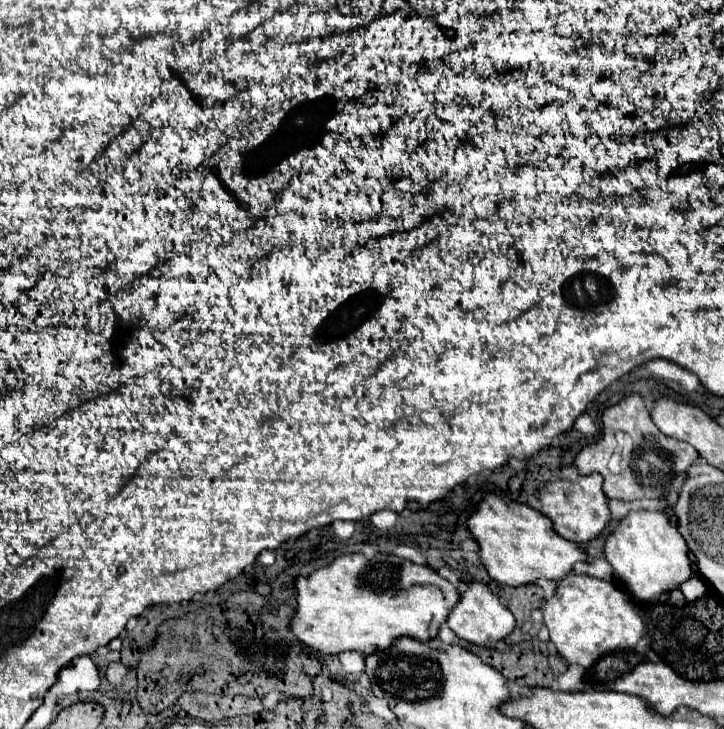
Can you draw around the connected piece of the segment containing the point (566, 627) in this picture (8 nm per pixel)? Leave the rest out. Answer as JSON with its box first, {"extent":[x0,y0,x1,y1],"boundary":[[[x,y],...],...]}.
{"extent":[541,573,646,667],"boundary":[[[569,573],[563,577],[553,597],[541,605],[541,613],[559,655],[565,657],[567,663],[581,667],[591,667],[611,651],[635,649],[637,641],[646,633],[641,614],[631,605],[629,595],[611,581],[591,575]]]}

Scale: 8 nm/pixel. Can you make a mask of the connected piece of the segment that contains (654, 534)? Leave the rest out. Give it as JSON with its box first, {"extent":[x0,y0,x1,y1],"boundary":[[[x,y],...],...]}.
{"extent":[603,511,693,601],"boundary":[[[629,511],[625,519],[617,521],[615,529],[605,539],[603,553],[615,575],[641,601],[653,601],[663,591],[673,591],[693,575],[687,545],[681,533],[669,525],[663,511]]]}

